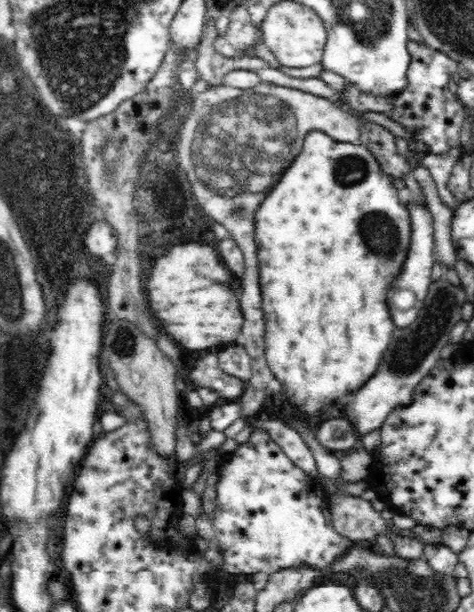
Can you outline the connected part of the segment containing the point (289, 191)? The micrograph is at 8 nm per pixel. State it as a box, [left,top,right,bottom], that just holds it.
[255,130,410,415]

